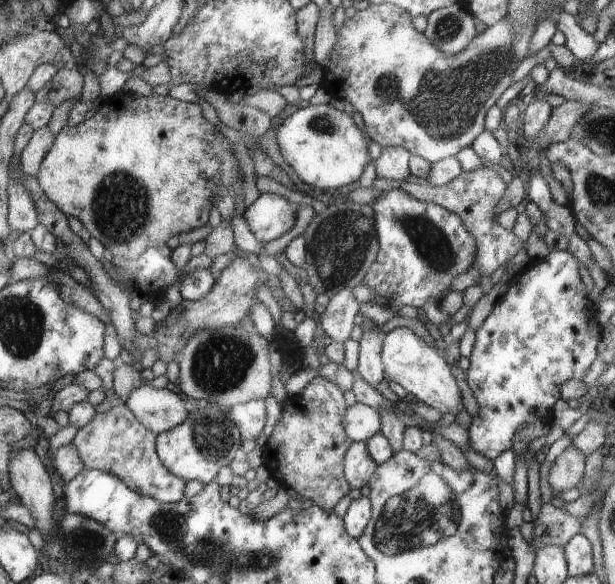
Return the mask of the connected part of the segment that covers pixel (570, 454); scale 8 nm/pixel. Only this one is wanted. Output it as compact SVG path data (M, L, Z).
M575 444L569 445L553 461L548 481L553 490L564 492L581 486L586 466L586 455Z

